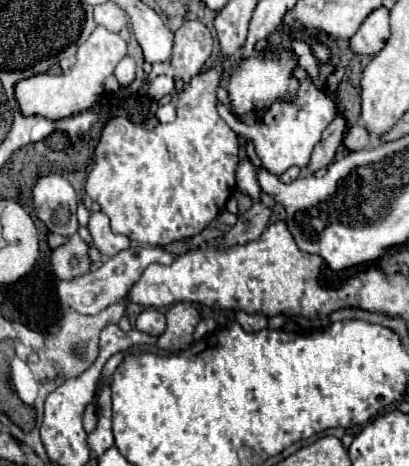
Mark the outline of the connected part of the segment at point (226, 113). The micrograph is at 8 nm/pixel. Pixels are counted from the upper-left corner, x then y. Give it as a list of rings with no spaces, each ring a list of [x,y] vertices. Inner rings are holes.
[[[297,66],[293,70],[293,76],[299,80],[299,90],[295,94],[295,98],[291,100],[279,100],[275,102],[255,124],[248,126],[237,120],[229,109],[218,100],[217,110],[219,115],[225,120],[228,126],[237,134],[243,135],[255,142],[255,152],[263,164],[265,170],[269,170],[275,176],[281,176],[287,168],[291,166],[299,166],[305,168],[309,162],[309,156],[315,148],[315,144],[321,140],[323,130],[333,122],[333,118],[337,116],[337,108],[335,102],[329,94],[325,94],[323,90],[319,90],[311,76]]]

